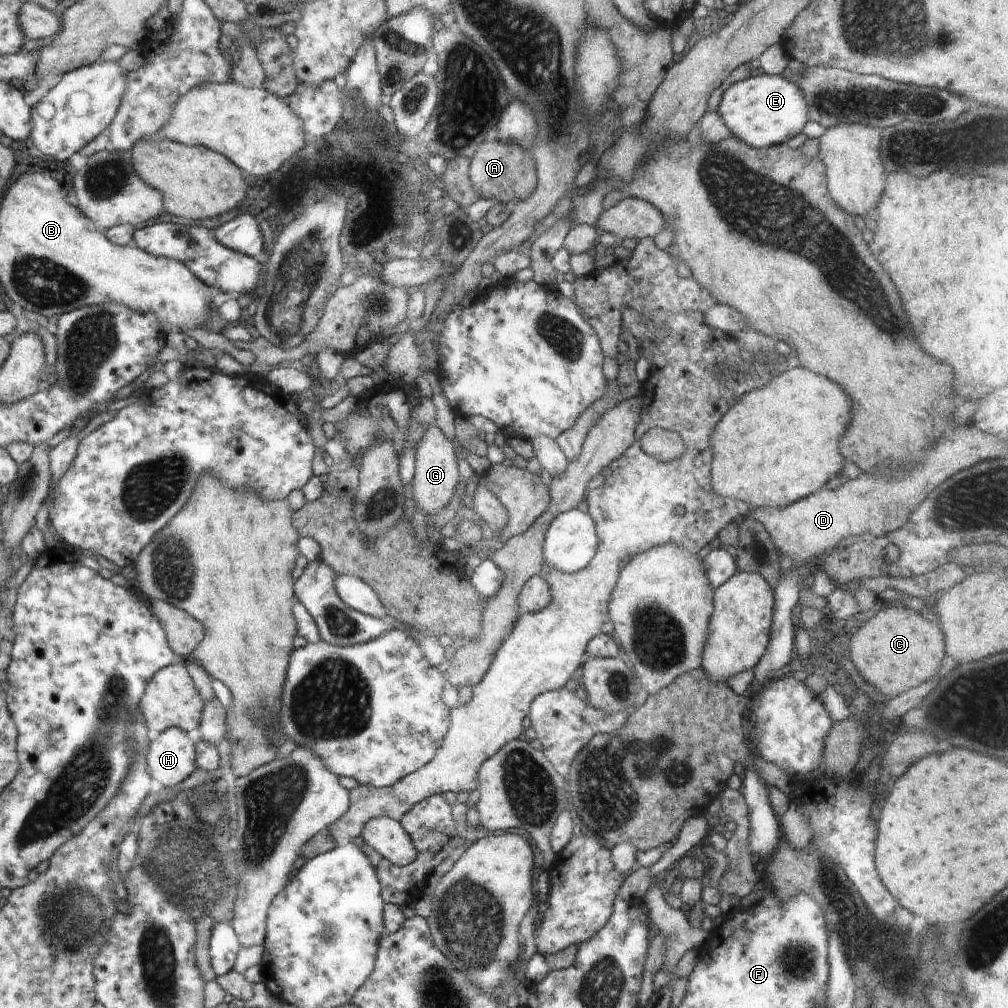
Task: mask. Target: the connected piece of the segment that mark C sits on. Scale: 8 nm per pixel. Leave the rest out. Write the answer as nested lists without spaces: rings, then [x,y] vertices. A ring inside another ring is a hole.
[[[883,607],[850,637],[850,658],[862,678],[884,694],[898,694],[932,678],[944,660],[944,638],[932,624],[914,609]]]

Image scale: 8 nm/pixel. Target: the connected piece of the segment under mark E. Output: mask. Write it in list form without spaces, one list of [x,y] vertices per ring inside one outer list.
[[[758,74],[742,81],[732,82],[725,89],[718,106],[718,114],[731,134],[754,148],[786,143],[803,132],[808,122],[808,104],[802,90],[786,80],[785,75]]]

